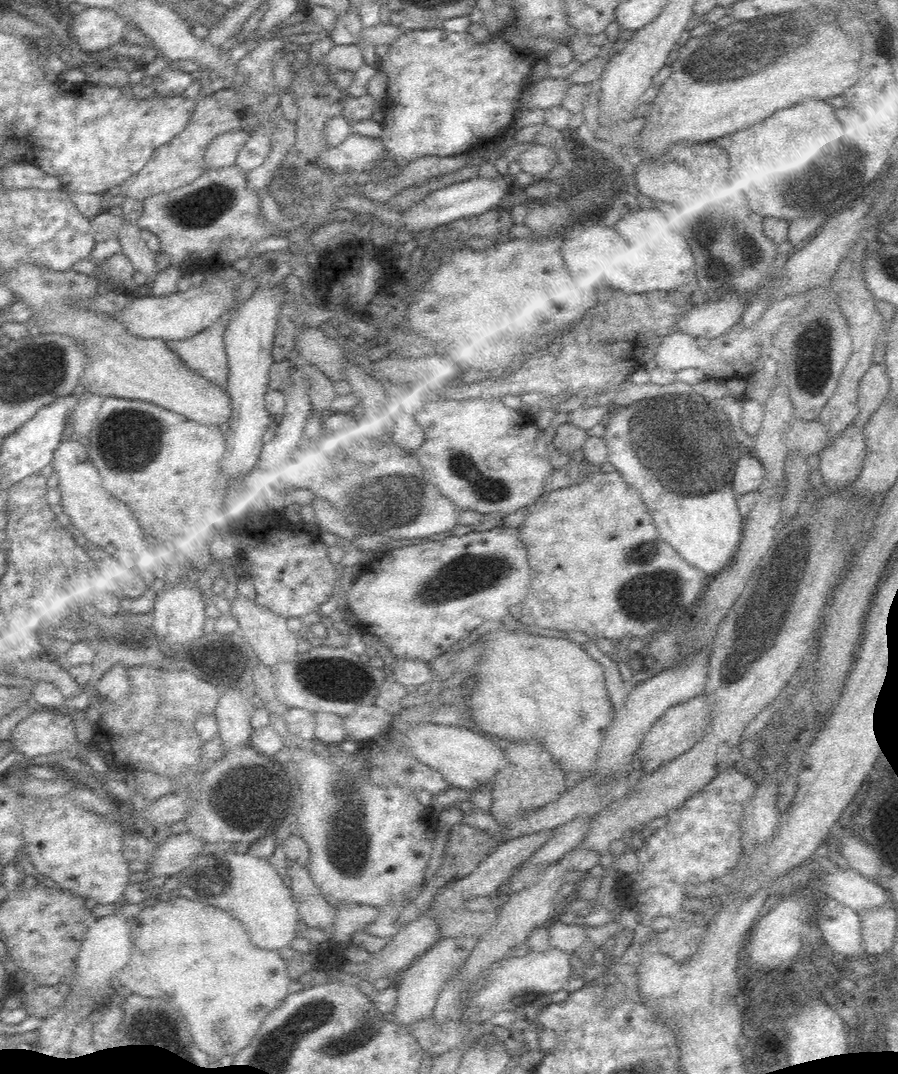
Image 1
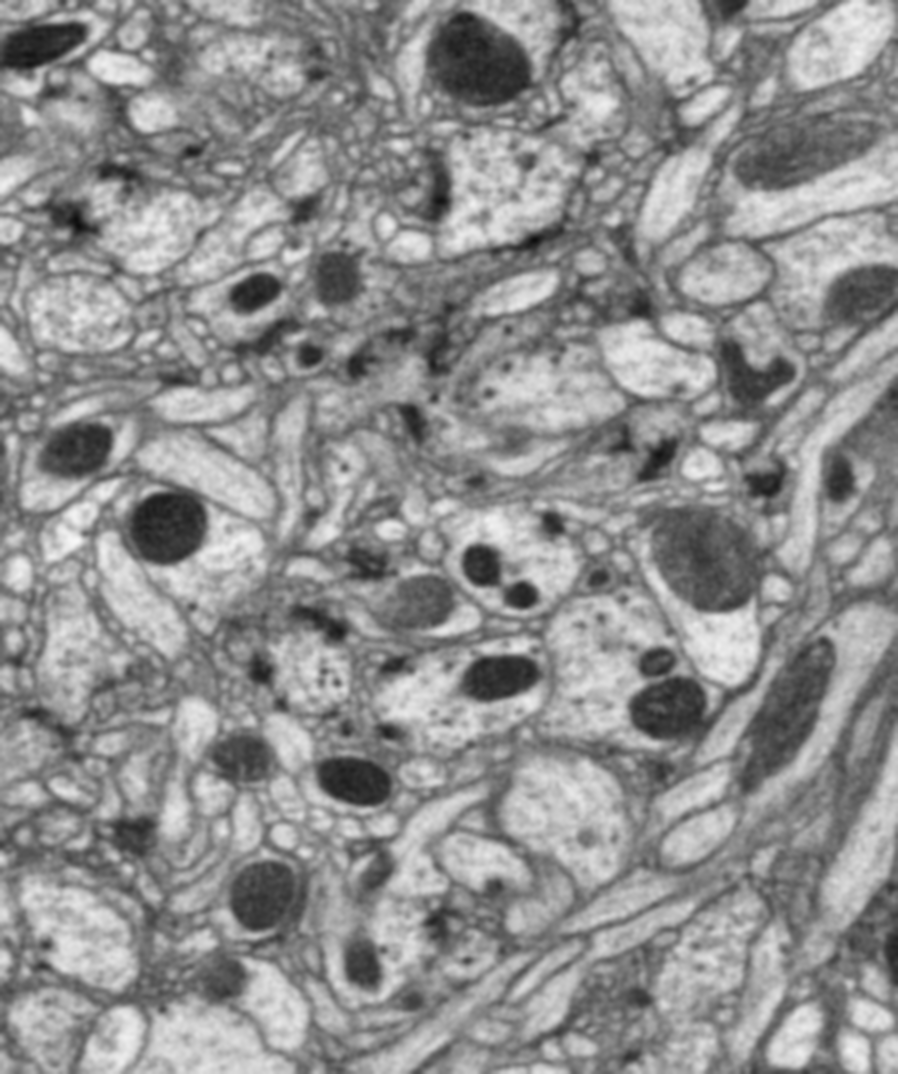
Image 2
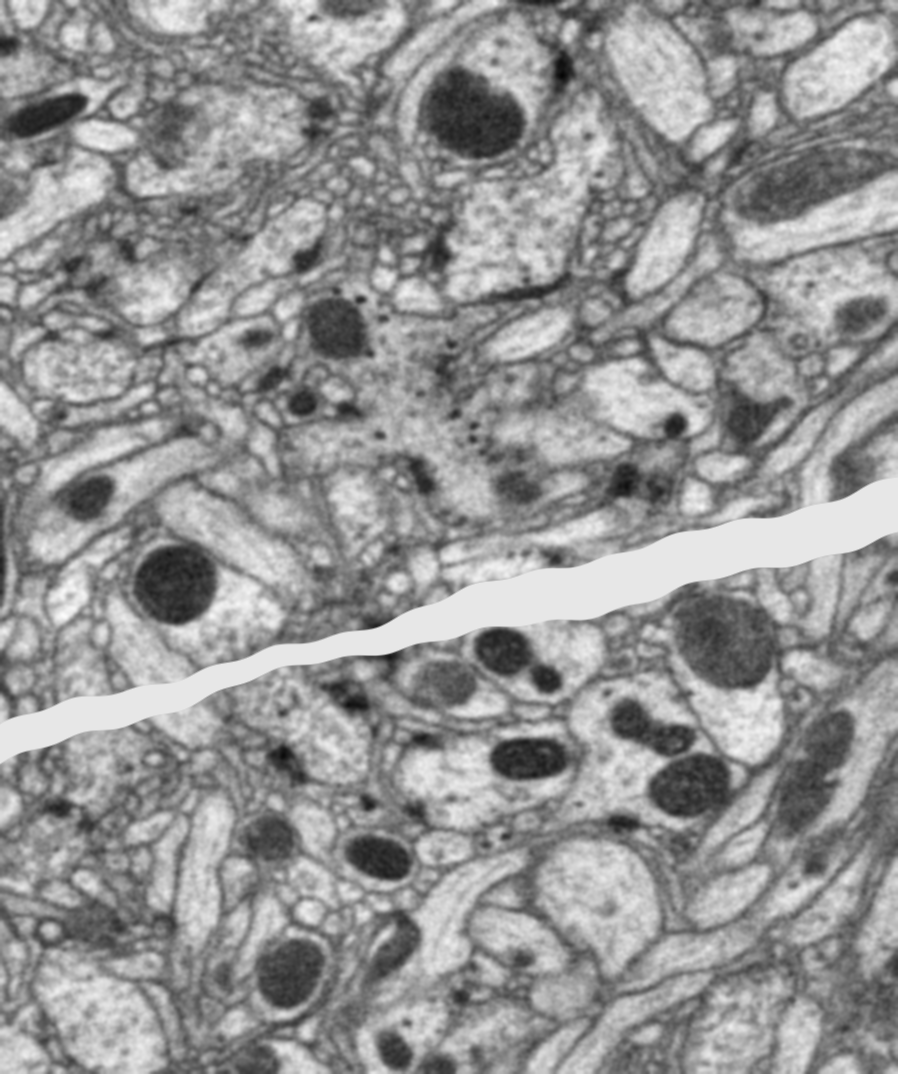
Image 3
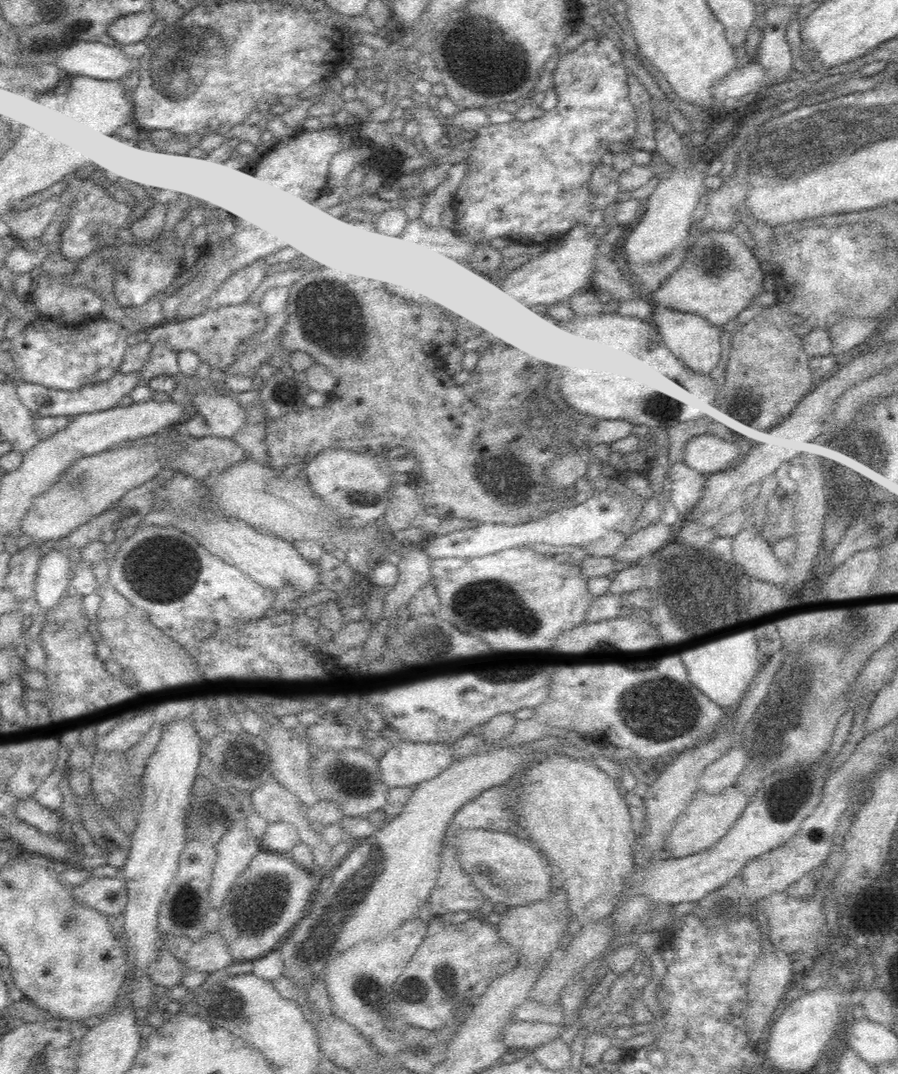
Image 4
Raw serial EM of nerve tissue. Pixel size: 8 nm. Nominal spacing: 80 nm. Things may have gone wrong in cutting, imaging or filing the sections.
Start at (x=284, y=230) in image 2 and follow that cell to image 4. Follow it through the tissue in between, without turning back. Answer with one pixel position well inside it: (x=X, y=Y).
(x=238, y=289)

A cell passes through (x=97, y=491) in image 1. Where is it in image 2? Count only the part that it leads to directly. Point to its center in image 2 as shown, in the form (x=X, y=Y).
(x=124, y=589)

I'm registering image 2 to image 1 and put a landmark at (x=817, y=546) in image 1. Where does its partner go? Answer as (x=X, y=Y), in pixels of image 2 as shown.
(x=837, y=660)

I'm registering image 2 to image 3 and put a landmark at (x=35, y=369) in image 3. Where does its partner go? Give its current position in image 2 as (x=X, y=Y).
(x=35, y=318)

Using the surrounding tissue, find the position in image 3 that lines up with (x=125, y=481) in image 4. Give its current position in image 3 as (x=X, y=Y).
(x=136, y=494)

